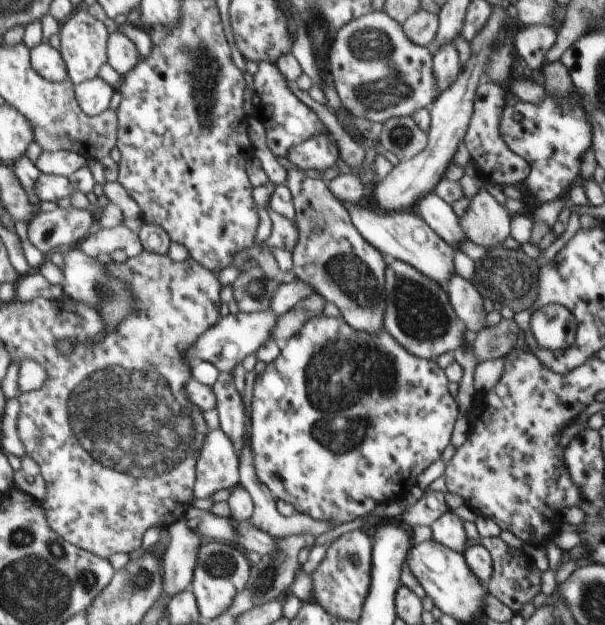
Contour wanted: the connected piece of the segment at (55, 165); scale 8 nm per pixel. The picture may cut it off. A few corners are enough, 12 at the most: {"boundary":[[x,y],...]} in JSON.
{"boundary":[[42,151],[41,173],[69,177],[87,159],[76,151]]}

